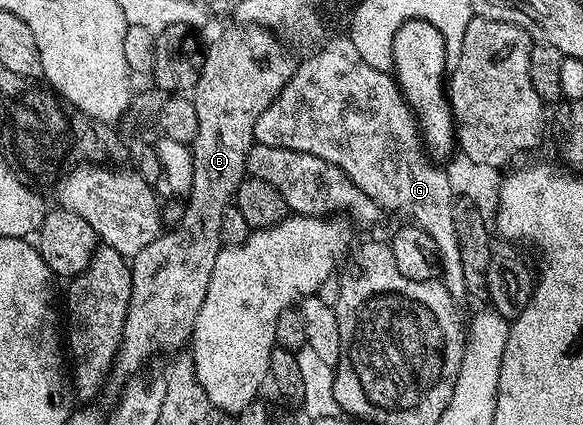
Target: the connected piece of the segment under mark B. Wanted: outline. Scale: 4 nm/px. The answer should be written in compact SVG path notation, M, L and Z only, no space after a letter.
M240 24L232 26L211 45L207 45L204 53L202 74L195 88L190 93L194 111L198 114L198 134L190 145L194 158L194 182L190 186L183 201L184 213L178 226L161 231L159 236L150 242L150 246L142 246L138 254L131 257L132 289L130 290L130 306L124 323L124 333L120 339L120 352L116 356L115 367L128 374L136 374L143 366L144 360L152 356L152 352L161 348L180 348L192 339L194 322L198 318L198 310L202 310L202 302L206 302L206 290L210 286L210 274L214 274L214 261L222 247L222 214L233 207L238 186L246 178L247 155L256 143L254 126L258 118L262 118L262 110L278 98L278 94L290 82L296 72L297 57L292 57L279 44L277 33L261 28L258 24Z

